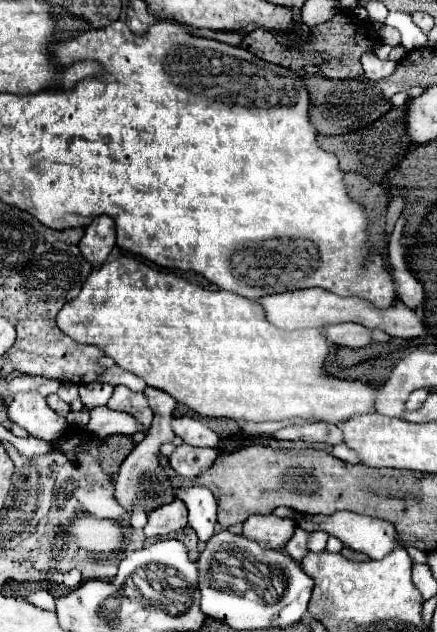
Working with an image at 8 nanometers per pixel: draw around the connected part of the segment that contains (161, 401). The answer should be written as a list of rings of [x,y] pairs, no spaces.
[[[146,387],[144,395],[148,399],[150,409],[154,411],[154,423],[152,423],[150,435],[130,451],[130,455],[124,459],[124,463],[122,463],[120,471],[118,471],[118,477],[116,477],[116,499],[128,511],[134,505],[142,505],[144,511],[150,511],[150,509],[156,509],[160,505],[168,505],[172,501],[172,497],[170,497],[172,485],[170,485],[168,477],[164,475],[164,469],[158,463],[158,453],[160,453],[160,445],[162,443],[174,439],[174,431],[170,427],[170,419],[172,419],[176,401],[168,393],[164,393],[160,389],[154,389],[154,387]]]

